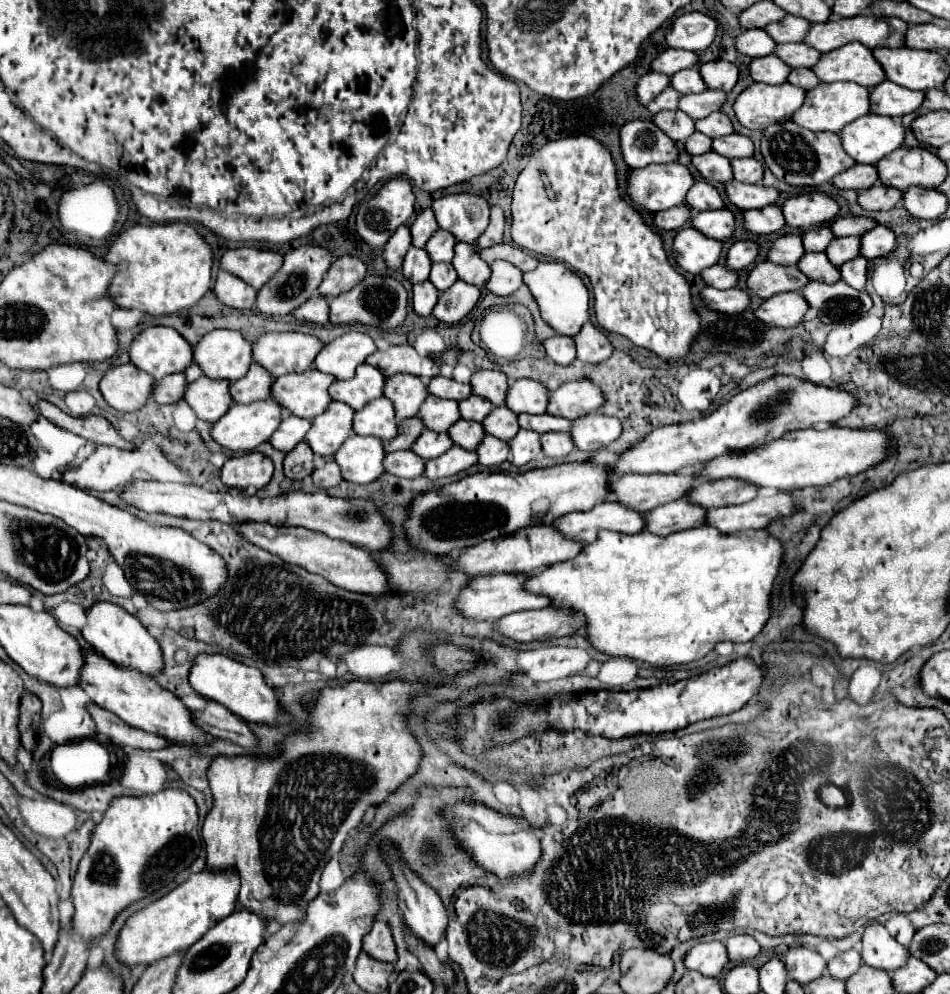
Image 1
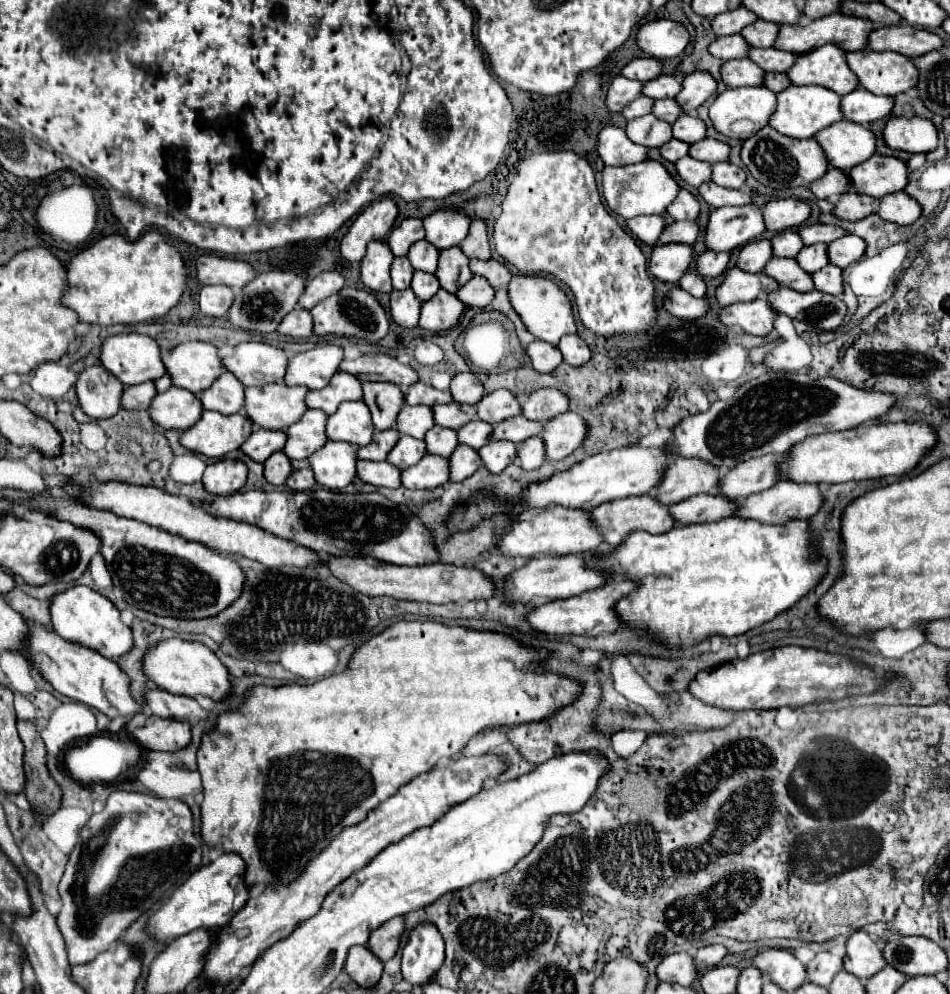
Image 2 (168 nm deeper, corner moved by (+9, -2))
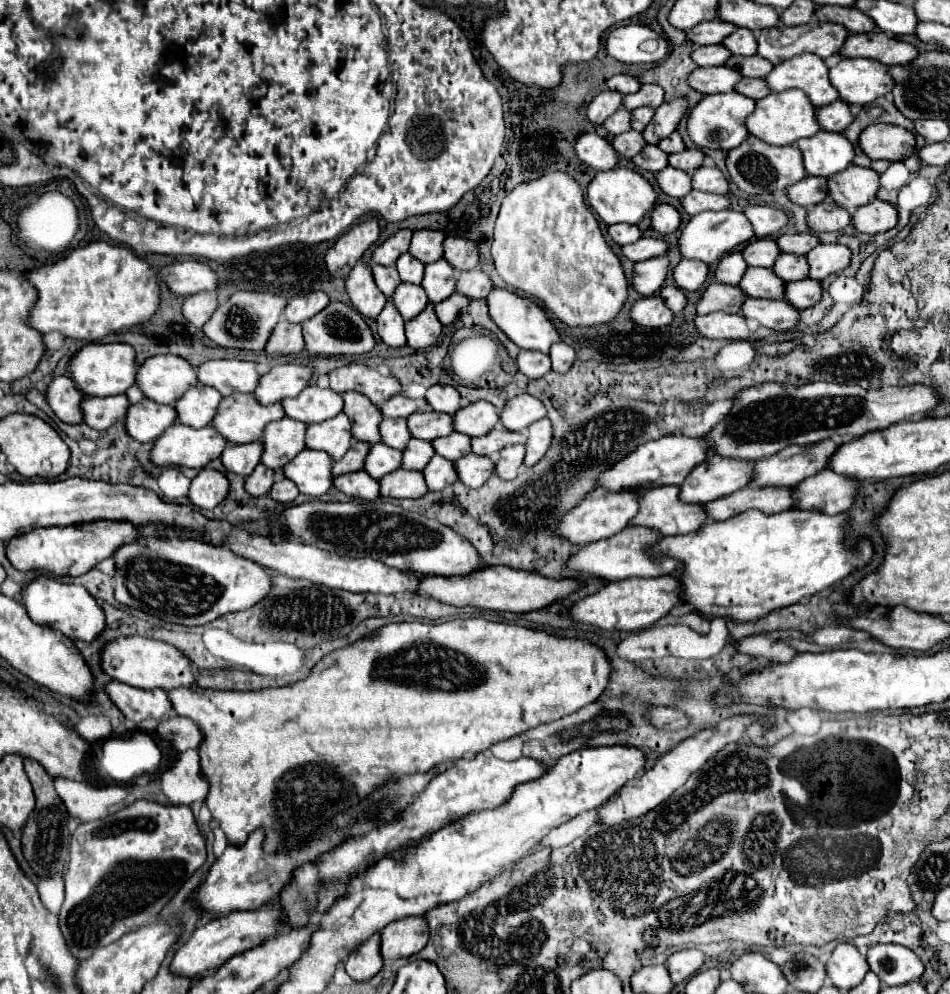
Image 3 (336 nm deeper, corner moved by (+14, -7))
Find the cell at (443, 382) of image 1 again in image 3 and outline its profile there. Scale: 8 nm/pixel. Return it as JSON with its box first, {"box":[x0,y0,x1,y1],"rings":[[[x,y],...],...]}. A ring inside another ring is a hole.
{"box":[380,394,430,418],"rings":[[[402,394],[392,396],[390,400],[386,400],[386,404],[380,406],[382,416],[388,416],[388,418],[408,418],[408,416],[410,416],[410,410],[428,412],[430,406],[426,404],[424,398],[420,398],[420,400],[410,400],[410,398],[406,398],[406,396],[402,396]]]}

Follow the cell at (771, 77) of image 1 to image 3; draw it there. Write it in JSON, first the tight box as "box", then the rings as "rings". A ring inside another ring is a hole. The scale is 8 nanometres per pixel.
{"box":[688,66,740,94],"rings":[[[714,66],[714,68],[696,68],[688,76],[690,88],[694,88],[700,94],[720,94],[720,92],[732,92],[734,84],[740,80],[740,72],[728,68],[728,66]]]}

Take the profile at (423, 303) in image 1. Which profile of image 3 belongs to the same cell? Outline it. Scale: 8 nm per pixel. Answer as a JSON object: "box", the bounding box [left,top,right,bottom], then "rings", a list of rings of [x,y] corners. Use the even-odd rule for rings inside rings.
{"box":[376,300,406,348],"rings":[[[388,300],[388,304],[384,306],[384,310],[380,312],[380,316],[376,318],[378,324],[378,336],[386,346],[392,348],[400,348],[406,346],[406,336],[404,336],[404,320],[398,314],[398,310],[392,306],[392,302]]]}

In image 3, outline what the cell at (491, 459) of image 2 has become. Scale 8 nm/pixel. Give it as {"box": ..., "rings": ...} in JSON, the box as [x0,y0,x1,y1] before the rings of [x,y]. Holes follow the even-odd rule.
{"box":[454,454,494,488],"rings":[[[466,454],[454,462],[454,470],[458,472],[458,480],[464,486],[480,488],[494,472],[494,460],[490,460],[488,456]]]}

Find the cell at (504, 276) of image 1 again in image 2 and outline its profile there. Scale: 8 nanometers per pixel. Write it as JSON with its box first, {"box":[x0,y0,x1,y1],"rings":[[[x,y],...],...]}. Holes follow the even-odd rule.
{"box":[457,275,495,307],"rings":[[[475,275],[457,291],[457,297],[467,307],[487,307],[495,297],[495,289],[491,287],[491,283],[487,283],[487,279],[481,279],[481,275]]]}

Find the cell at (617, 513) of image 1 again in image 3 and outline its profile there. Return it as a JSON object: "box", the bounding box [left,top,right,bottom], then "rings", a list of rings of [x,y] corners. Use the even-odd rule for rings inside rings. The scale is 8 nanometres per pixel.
{"box":[630,486,710,536],"rings":[[[680,486],[652,488],[640,496],[640,512],[630,524],[660,530],[664,536],[696,532],[710,522],[702,504],[688,504],[678,498]]]}

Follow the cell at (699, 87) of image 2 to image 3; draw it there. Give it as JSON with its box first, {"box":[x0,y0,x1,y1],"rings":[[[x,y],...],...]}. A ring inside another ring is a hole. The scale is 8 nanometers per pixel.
{"box":[642,98,686,144],"rings":[[[674,98],[670,102],[664,102],[656,112],[654,120],[650,120],[648,128],[642,132],[646,144],[658,144],[662,138],[670,136],[680,122],[680,118],[686,112],[686,100],[684,98]]]}

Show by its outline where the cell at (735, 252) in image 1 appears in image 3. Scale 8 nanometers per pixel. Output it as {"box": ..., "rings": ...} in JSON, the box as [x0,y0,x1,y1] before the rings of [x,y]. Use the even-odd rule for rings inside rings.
{"box":[672,260,708,292],"rings":[[[680,260],[680,264],[674,268],[672,276],[674,276],[674,282],[680,290],[684,292],[696,292],[702,282],[706,280],[706,274],[708,274],[708,266],[698,262],[698,260]]]}

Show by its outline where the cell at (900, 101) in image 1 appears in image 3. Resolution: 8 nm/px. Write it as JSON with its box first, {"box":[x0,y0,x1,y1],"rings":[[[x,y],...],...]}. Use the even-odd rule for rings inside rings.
{"box":[816,100,854,132],"rings":[[[836,100],[828,106],[818,108],[816,120],[818,120],[820,128],[824,128],[828,132],[842,132],[854,120],[854,112],[850,112],[848,104],[842,104],[842,100]]]}

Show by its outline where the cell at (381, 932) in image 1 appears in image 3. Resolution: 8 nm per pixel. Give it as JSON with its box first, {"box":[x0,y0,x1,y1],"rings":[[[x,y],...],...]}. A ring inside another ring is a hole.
{"box":[382,916,430,958],"rings":[[[408,916],[396,922],[390,922],[382,930],[382,956],[390,958],[408,958],[418,954],[426,940],[430,938],[430,928],[424,916]]]}

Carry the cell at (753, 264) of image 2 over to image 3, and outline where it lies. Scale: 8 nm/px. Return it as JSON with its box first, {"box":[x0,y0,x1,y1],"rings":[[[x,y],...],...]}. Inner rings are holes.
{"box":[714,252,748,286],"rings":[[[740,252],[726,254],[720,260],[720,264],[718,264],[716,272],[714,272],[714,280],[720,282],[720,284],[734,284],[734,286],[738,286],[742,276],[744,276],[744,272],[746,272],[746,268],[748,266],[746,266],[746,262],[744,262]]]}

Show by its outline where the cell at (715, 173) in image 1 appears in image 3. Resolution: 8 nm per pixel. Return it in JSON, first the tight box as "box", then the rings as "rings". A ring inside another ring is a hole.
{"box":[656,166,692,198],"rings":[[[666,166],[664,170],[660,170],[656,174],[656,184],[670,198],[684,198],[692,190],[690,182],[692,180],[690,180],[690,176],[686,172],[682,172],[678,168],[672,168],[672,166]]]}

